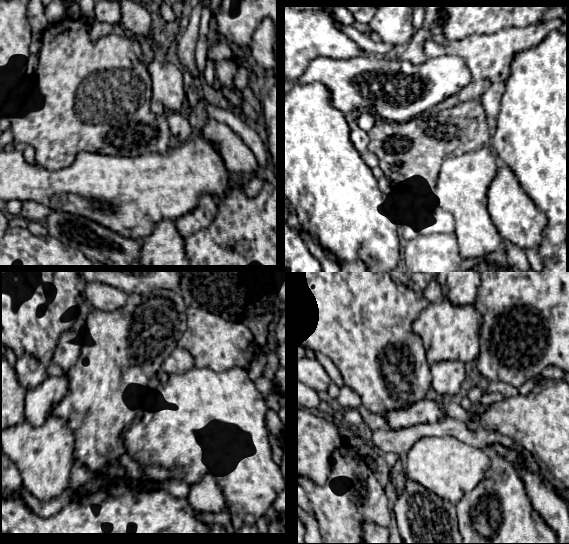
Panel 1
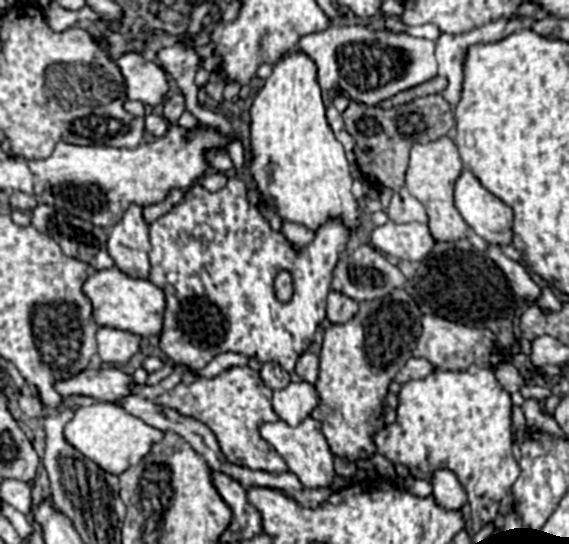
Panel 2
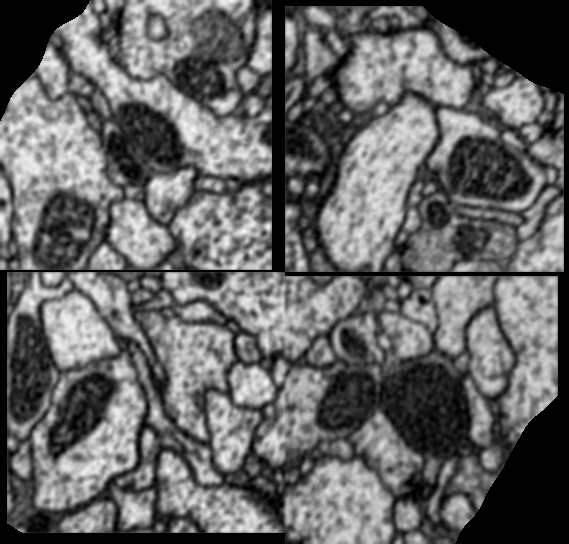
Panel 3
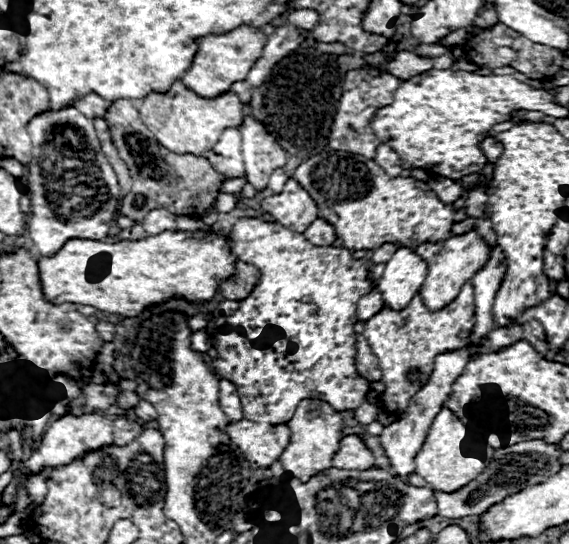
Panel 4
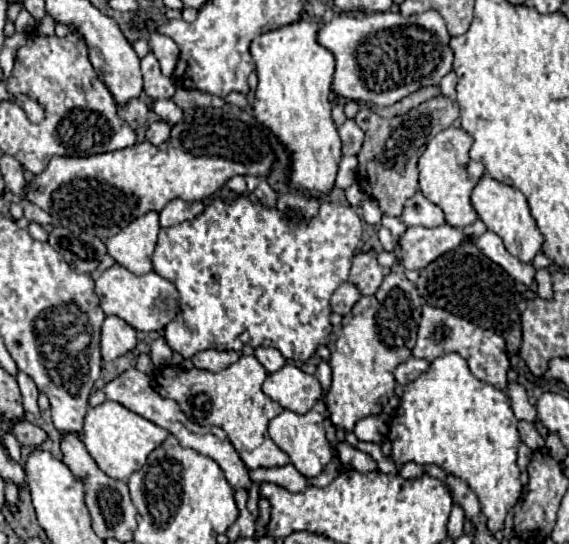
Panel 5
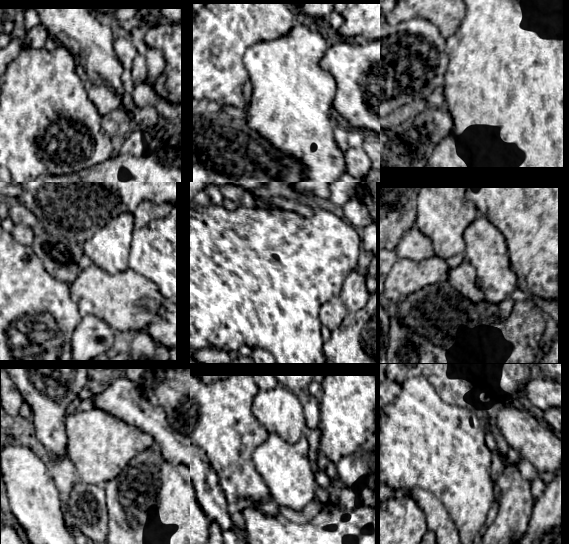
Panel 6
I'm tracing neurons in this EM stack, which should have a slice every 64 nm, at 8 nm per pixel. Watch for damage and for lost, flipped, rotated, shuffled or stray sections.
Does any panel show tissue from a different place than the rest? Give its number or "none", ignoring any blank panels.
none

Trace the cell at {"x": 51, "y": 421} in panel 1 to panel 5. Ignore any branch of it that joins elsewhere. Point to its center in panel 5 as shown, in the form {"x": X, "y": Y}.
{"x": 302, "y": 436}

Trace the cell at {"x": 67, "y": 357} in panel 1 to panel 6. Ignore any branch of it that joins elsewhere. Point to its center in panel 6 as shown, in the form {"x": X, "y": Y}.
{"x": 312, "y": 413}

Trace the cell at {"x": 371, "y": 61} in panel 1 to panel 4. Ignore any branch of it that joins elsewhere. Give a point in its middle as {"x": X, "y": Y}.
{"x": 74, "y": 192}

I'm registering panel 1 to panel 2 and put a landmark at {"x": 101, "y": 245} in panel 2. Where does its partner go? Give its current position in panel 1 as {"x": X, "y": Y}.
{"x": 431, "y": 273}

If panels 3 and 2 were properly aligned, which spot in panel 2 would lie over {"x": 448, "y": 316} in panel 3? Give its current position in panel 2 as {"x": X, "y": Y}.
{"x": 435, "y": 204}

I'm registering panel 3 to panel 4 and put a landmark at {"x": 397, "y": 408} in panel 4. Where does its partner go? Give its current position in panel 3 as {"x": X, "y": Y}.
{"x": 143, "y": 312}

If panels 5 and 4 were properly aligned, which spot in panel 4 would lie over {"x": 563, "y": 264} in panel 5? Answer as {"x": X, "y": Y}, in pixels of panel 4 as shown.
{"x": 274, "y": 1}

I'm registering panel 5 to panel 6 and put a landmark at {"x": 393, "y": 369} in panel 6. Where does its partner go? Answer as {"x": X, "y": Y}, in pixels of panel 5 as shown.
{"x": 421, "y": 346}

